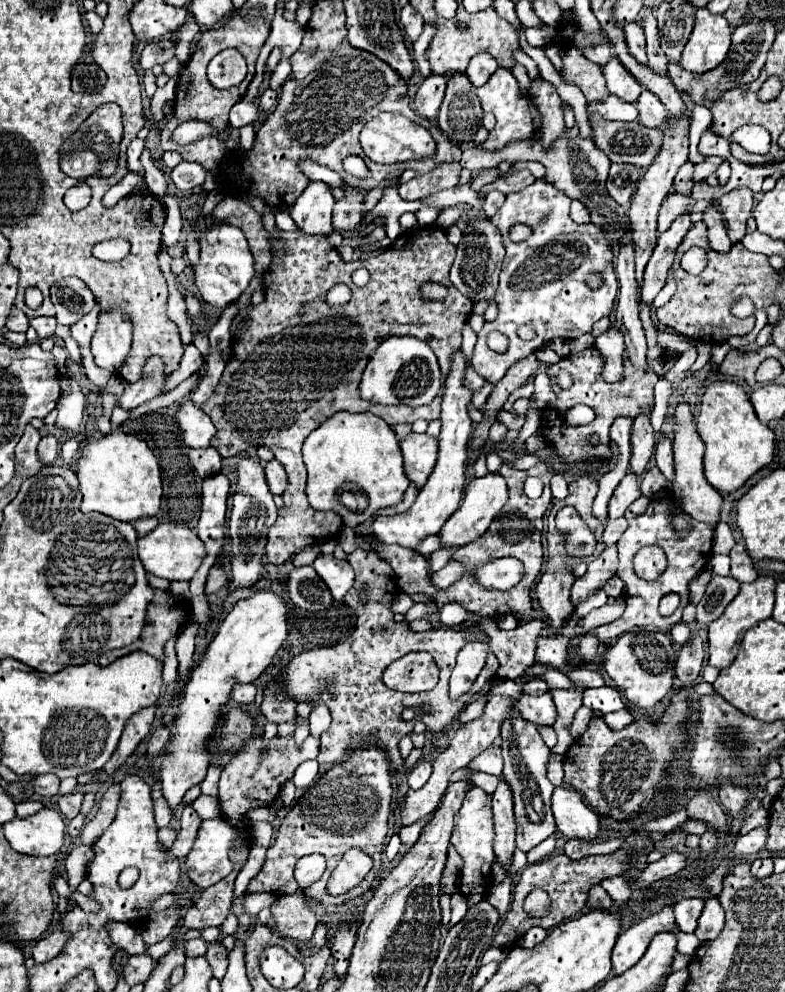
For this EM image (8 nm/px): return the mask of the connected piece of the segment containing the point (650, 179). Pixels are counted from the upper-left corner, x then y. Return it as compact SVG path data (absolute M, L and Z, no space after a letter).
M680 93L686 111L678 113L678 115L670 115L666 117L666 125L664 125L664 141L662 141L662 149L658 153L658 157L654 159L654 163L650 165L650 169L644 173L644 177L638 181L638 189L636 195L630 203L628 215L634 221L634 245L636 245L636 281L638 287L642 285L642 275L644 275L644 267L654 251L656 239L658 239L658 231L656 231L656 217L658 217L658 209L662 199L668 195L668 189L674 181L674 175L678 173L678 169L688 161L688 127L692 121L692 109L694 109L694 101L688 93Z

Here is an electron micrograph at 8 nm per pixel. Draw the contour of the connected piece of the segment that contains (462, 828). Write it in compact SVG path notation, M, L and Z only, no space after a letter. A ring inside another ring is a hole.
M474 787L464 795L462 807L454 817L454 831L452 831L452 845L464 859L462 867L462 879L460 879L460 893L466 897L468 907L474 907L480 903L488 889L492 887L492 873L490 867L494 863L494 821L492 821L492 809L490 809L490 795L486 795L482 789Z

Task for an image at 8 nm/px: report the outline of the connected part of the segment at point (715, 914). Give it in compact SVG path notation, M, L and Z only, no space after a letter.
M710 897L704 901L704 909L702 915L698 917L698 929L694 931L694 935L700 941L710 941L718 937L722 927L724 927L724 909L716 897Z

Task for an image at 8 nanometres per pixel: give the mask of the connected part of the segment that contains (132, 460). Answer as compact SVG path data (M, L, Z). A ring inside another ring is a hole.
M112 429L108 435L84 445L76 465L82 493L82 513L98 511L118 521L134 523L160 511L162 479L158 459L152 449L138 437Z

